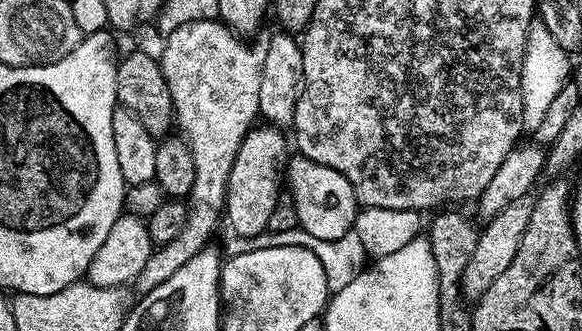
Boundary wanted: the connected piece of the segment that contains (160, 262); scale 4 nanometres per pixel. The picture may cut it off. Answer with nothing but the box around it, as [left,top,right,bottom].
[136,19,266,294]

